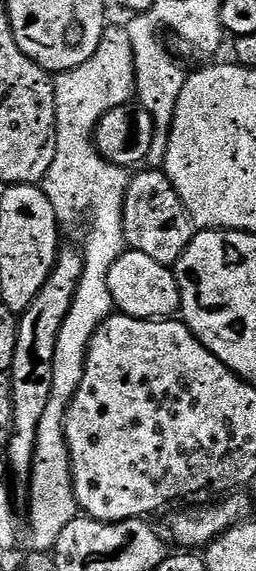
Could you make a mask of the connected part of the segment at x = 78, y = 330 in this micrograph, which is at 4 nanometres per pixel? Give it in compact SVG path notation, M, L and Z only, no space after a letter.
M122 25L107 26L96 53L92 53L92 57L84 61L84 65L71 71L61 72L54 79L54 104L56 105L54 140L58 144L54 150L52 165L40 186L42 192L48 197L48 201L52 201L52 209L56 209L59 224L86 222L86 240L80 243L84 261L80 285L76 285L76 297L72 297L72 309L68 309L68 317L64 317L64 325L60 325L60 337L56 337L56 357L52 361L52 397L48 397L48 405L44 405L44 417L40 417L34 467L30 470L28 488L30 523L34 526L34 547L38 551L49 552L63 524L80 515L80 508L74 496L70 450L66 447L66 410L84 377L86 354L96 329L100 329L103 321L109 319L116 311L112 293L108 289L108 269L112 269L112 265L116 265L116 257L120 257L122 252L127 250L122 214L124 213L124 197L132 178L127 168L109 163L103 155L98 153L98 148L94 146L94 130L98 128L98 122L100 117L104 117L104 113L131 102L135 98L135 81L136 69L133 68L132 44L125 26Z

